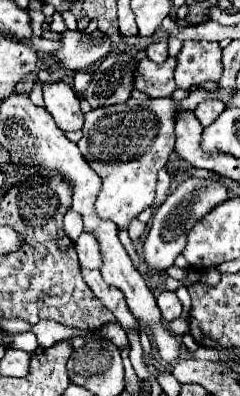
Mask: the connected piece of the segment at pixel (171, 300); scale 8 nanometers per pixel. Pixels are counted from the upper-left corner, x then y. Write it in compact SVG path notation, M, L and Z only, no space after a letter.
M160 291L156 301L158 301L158 307L162 311L164 321L174 321L174 319L180 317L182 305L180 305L180 299L176 297L176 293L172 293L172 291Z

